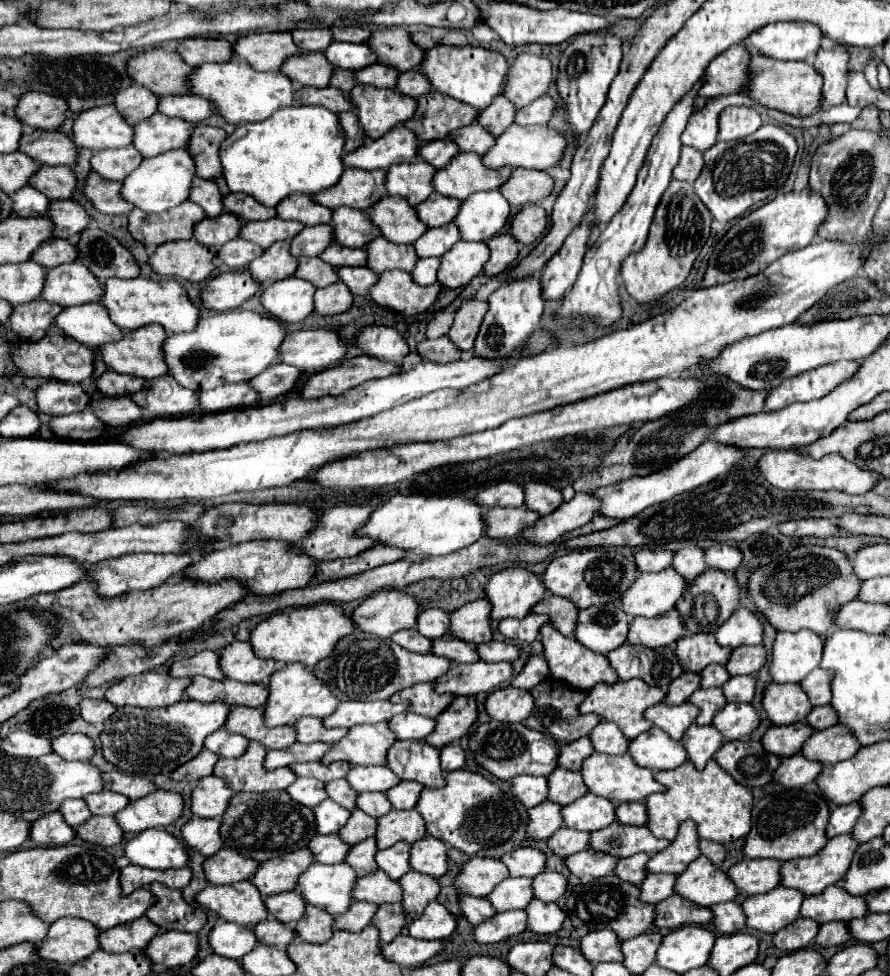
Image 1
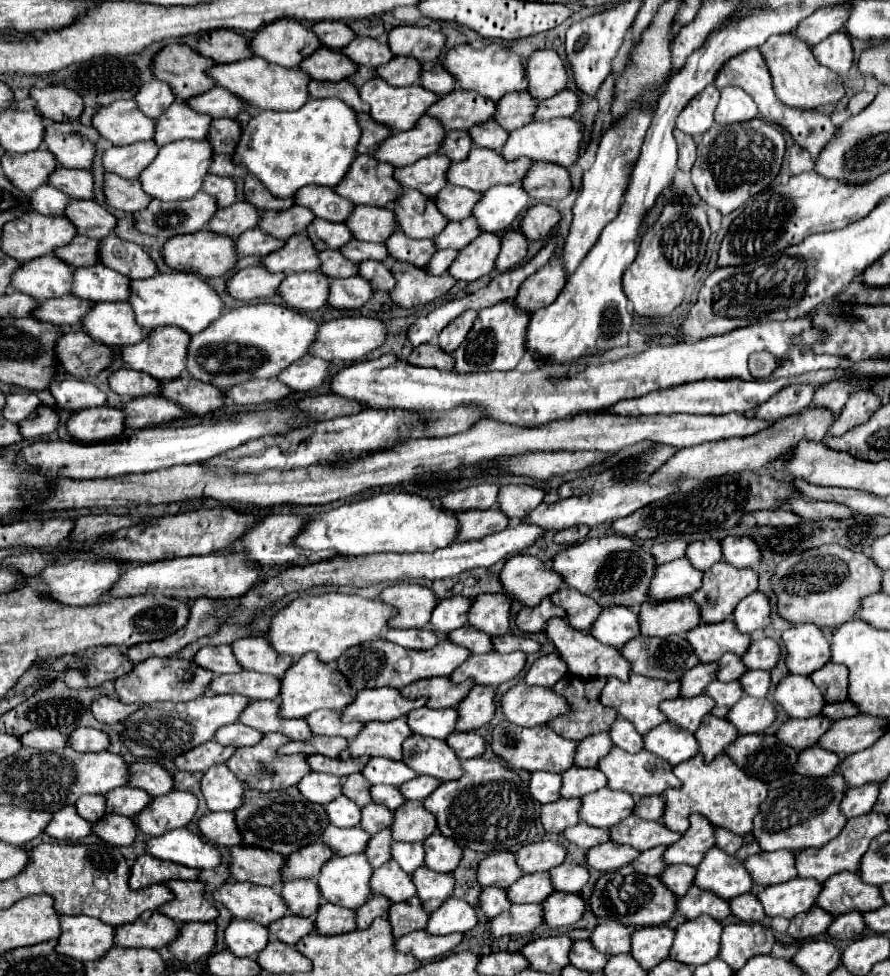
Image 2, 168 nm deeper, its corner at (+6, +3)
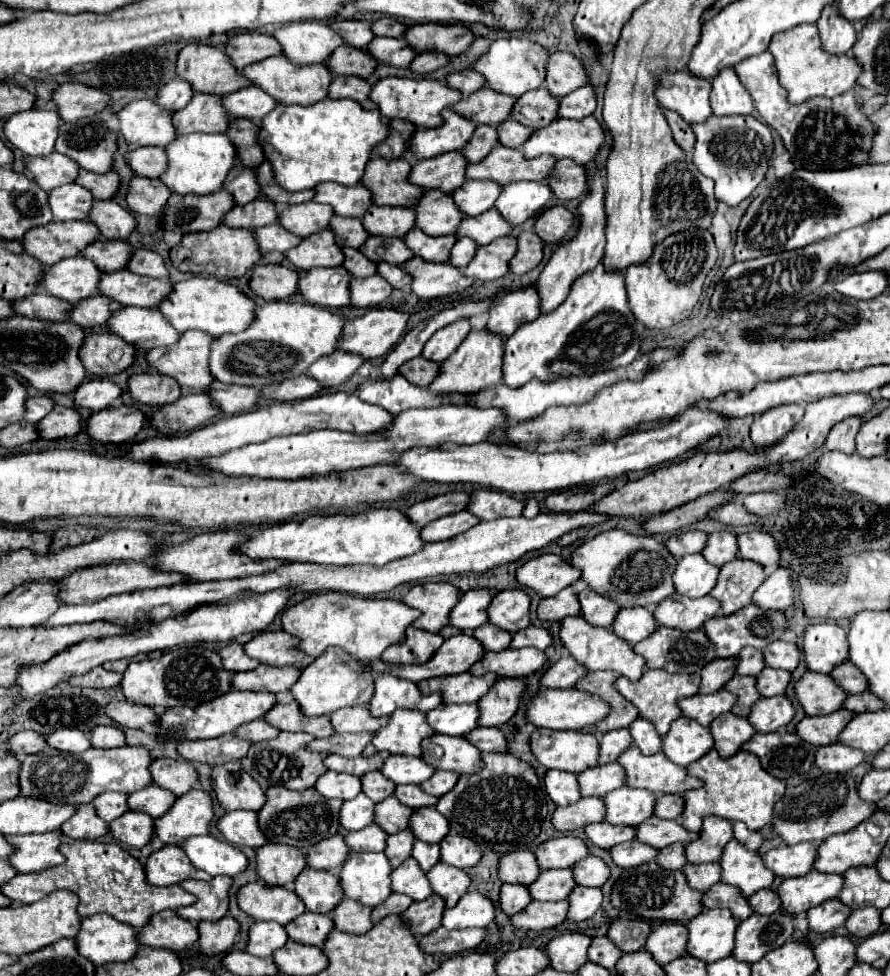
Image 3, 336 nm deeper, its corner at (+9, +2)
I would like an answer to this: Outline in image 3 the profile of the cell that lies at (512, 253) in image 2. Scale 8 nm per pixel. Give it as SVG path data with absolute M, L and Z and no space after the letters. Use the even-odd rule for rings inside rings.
M521 232L517 242L519 250L511 260L511 272L521 276L531 272L543 260L543 242L535 232Z

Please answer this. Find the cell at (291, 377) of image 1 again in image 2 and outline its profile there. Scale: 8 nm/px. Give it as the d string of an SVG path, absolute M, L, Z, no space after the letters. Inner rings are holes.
M304 355L302 359L298 359L298 363L292 363L290 367L286 367L286 371L282 371L282 375L278 375L278 379L282 379L282 383L286 383L286 387L290 387L294 393L298 393L298 391L310 391L310 389L322 385L328 379L328 375L330 375L328 361Z

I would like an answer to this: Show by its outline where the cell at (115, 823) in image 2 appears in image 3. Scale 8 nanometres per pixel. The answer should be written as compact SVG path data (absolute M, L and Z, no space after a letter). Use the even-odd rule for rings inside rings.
M125 812L109 826L115 840L129 844L133 848L143 848L145 844L149 844L151 836L155 834L153 818L147 816L145 812Z

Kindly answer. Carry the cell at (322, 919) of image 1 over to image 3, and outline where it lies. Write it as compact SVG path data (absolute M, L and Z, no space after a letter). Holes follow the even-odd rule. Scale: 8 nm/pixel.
M343 900L333 912L333 920L335 920L335 928L349 932L349 934L367 934L373 928L373 920L371 920L371 906L359 904L357 900Z

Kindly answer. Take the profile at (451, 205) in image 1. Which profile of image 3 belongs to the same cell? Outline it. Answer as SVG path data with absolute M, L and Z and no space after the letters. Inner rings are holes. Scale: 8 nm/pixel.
M465 180L465 184L455 190L451 196L455 204L467 214L467 216L479 216L493 208L495 200L499 198L503 186L495 182L483 182L483 180Z

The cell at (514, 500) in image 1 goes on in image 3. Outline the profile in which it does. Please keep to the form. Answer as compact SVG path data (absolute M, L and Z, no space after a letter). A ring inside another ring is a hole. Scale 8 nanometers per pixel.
M449 492L449 494L441 494L441 496L433 496L427 498L423 502L417 502L413 506L409 506L405 510L405 516L413 522L413 524L429 524L441 516L449 516L455 512L461 512L467 508L469 504L469 494L465 492Z

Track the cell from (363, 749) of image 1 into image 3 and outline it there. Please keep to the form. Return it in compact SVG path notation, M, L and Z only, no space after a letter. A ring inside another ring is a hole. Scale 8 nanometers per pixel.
M397 710L391 714L389 724L381 728L375 738L373 746L377 750L387 750L391 754L421 754L421 742L435 734L435 730L427 724L427 718L419 710Z

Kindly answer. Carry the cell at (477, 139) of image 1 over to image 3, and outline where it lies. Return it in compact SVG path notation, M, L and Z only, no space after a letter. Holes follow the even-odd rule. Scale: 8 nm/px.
M505 120L501 126L497 126L499 142L507 148L521 148L527 142L527 136L535 134L535 128L527 128L519 124L517 120Z

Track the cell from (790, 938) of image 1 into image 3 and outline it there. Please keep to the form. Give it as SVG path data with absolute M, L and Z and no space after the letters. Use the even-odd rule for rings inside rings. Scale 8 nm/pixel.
M839 898L827 900L807 912L809 916L809 928L815 932L831 932L845 924L849 918L851 908L847 908Z

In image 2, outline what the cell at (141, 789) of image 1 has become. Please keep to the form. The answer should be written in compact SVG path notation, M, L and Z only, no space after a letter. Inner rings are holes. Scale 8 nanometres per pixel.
M132 763L128 785L156 797L172 791L172 775L154 763Z

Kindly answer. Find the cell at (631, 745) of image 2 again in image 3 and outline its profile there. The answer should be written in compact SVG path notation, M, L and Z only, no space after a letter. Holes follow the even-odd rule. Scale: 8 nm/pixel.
M635 720L635 724L631 724L629 730L635 740L635 746L639 746L643 754L661 752L661 734L655 732L655 726L649 720Z

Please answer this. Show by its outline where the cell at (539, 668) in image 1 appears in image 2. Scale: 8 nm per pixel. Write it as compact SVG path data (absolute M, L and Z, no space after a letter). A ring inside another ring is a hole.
M558 653L544 655L536 659L536 663L528 669L524 683L526 685L542 685L542 687L552 687L558 679L566 675L566 663L560 659Z

